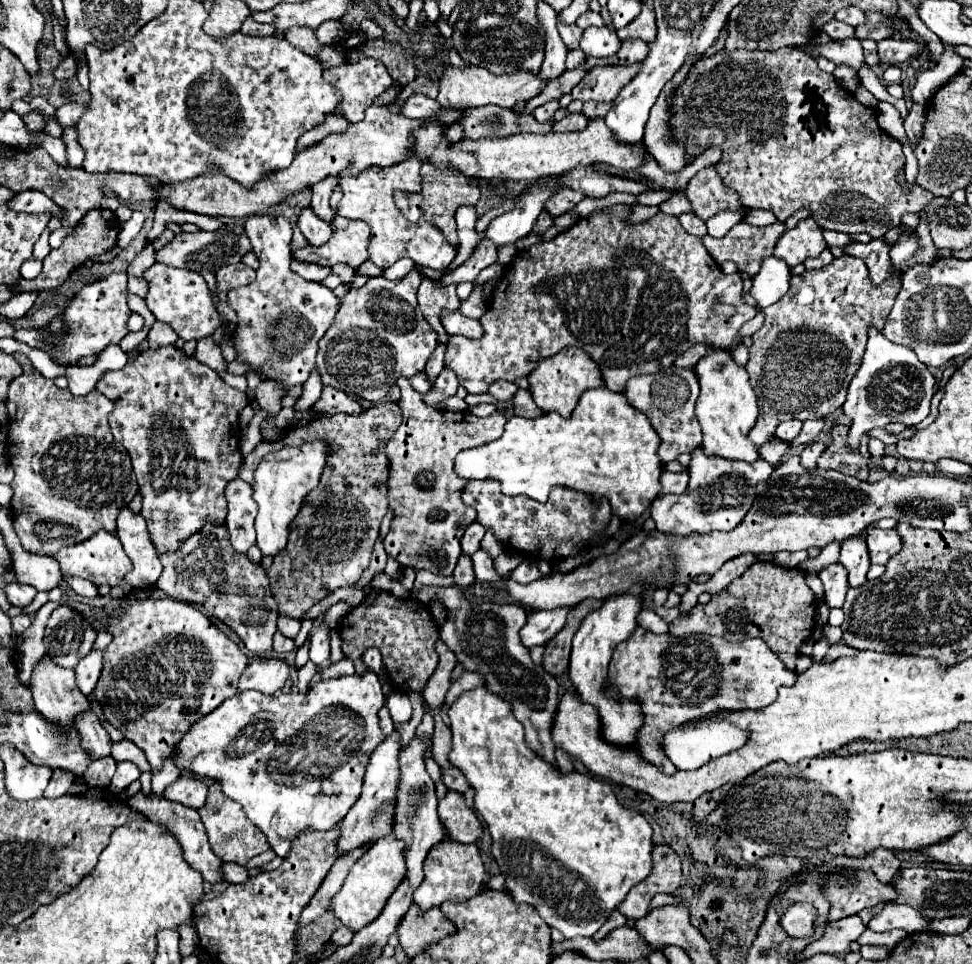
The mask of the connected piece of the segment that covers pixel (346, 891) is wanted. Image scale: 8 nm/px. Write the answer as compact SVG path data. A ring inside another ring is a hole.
M387 835L387 839L379 839L379 843L373 843L371 849L365 851L365 855L351 867L341 891L331 901L331 909L335 917L353 933L357 933L359 929L369 925L373 919L377 919L391 891L395 891L395 887L403 881L403 877L405 877L403 843Z

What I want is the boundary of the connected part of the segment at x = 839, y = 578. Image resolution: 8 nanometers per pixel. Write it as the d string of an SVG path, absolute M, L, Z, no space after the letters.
M839 563L829 565L819 573L819 579L825 585L825 605L829 609L833 607L843 607L845 595L847 595L847 571Z

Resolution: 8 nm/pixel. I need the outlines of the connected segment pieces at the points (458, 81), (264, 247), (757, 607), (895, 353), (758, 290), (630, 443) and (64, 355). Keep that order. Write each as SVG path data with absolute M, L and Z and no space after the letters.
M449 65L441 77L441 91L439 91L437 101L443 107L465 107L465 109L481 107L481 105L513 107L519 101L531 99L531 95L535 97L543 89L543 85L545 81L541 81L539 75L531 75L529 71L517 71L515 75L495 77L487 69L481 69L481 67L467 65L465 69L455 69Z
M281 213L251 215L245 219L245 231L261 267L257 269L257 279L253 283L231 289L227 295L227 305L239 317L235 331L235 347L239 353L237 361L249 363L273 381L283 383L285 389L291 389L293 385L305 383L309 373L315 369L317 343L331 327L339 309L339 299L327 287L305 281L291 271L289 243L293 229Z
M759 561L741 577L731 581L723 591L715 593L709 603L697 603L685 617L677 617L669 625L669 633L677 637L687 633L707 633L727 641L761 637L783 665L795 669L799 657L797 649L811 635L815 625L815 605L815 595L807 587L801 569L787 569L773 561Z
M869 329L869 341L863 355L863 363L855 379L851 381L847 401L843 403L843 413L853 419L847 439L849 447L857 449L861 435L875 429L877 425L905 423L907 427L911 427L923 421L929 415L933 387L935 377L909 347L895 345L877 329Z
M767 257L759 273L753 277L751 295L755 297L757 305L765 309L777 303L777 299L789 291L789 279L791 279L791 269L787 267L787 263L777 257Z
M599 387L587 389L567 419L558 413L535 419L511 417L501 439L459 453L455 473L463 479L501 481L505 495L527 495L535 501L547 501L551 487L571 487L591 495L595 503L609 499L613 515L633 523L661 491L659 443L649 419L633 409L625 395Z
M111 273L105 279L85 283L73 295L61 315L65 323L65 335L59 337L59 347L55 347L55 363L63 367L73 367L79 359L101 353L107 345L119 345L121 339L129 333L129 315L131 309L127 305L127 273Z

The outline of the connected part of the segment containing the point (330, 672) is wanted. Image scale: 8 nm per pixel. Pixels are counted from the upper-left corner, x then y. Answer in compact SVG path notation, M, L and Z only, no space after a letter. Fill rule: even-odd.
M343 659L339 663L333 663L329 667L325 667L321 671L321 679L337 679L337 677L345 677L345 675L353 675L355 669L353 669L353 663Z

